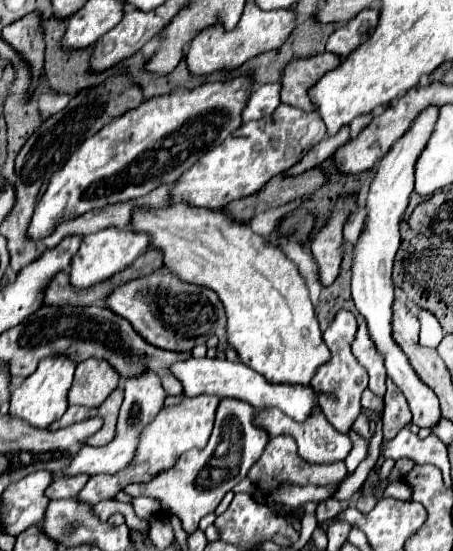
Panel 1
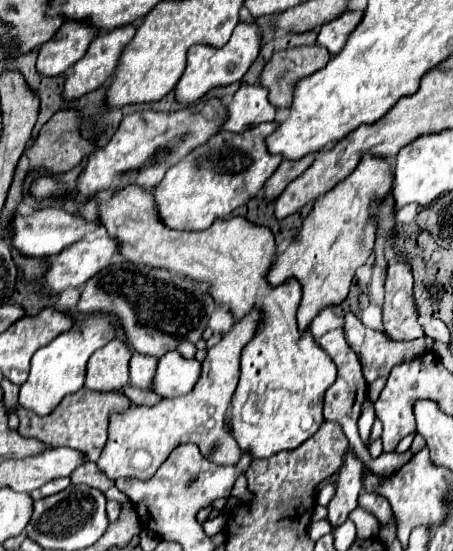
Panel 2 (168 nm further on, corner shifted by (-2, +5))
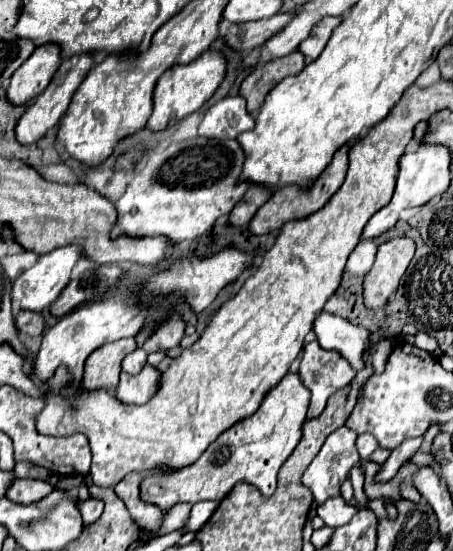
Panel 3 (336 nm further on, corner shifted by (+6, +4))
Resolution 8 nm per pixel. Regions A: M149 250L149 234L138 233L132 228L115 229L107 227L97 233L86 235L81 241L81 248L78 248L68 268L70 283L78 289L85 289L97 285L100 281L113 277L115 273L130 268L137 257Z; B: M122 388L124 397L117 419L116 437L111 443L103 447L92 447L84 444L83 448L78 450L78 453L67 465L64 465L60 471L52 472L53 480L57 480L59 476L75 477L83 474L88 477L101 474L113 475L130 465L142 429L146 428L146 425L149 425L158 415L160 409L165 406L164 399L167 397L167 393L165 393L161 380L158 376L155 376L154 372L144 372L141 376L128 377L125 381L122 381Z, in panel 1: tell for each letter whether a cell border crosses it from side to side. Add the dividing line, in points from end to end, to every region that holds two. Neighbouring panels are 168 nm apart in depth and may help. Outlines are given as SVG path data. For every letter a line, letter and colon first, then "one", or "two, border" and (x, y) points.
A: one
B: one

